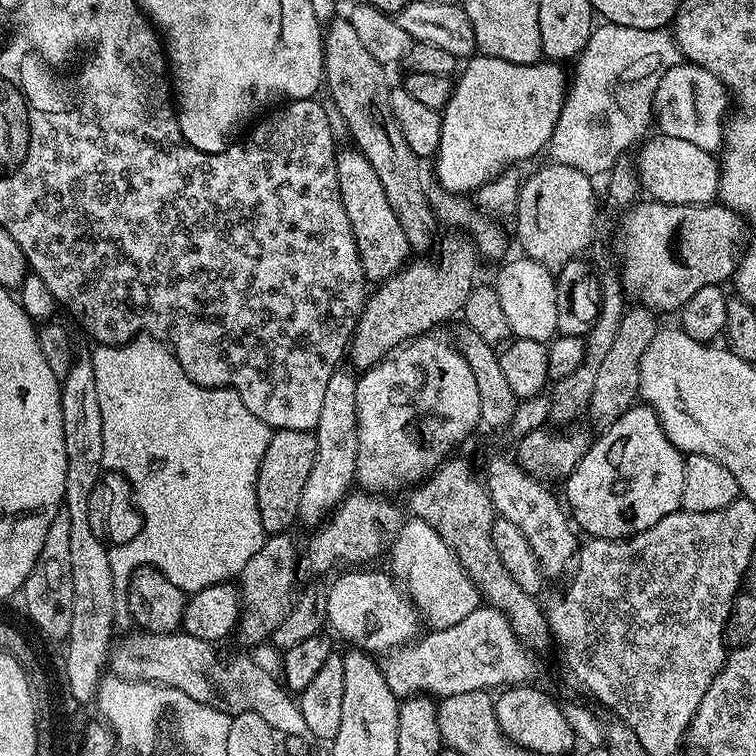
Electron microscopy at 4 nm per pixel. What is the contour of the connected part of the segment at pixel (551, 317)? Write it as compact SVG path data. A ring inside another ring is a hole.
M527 258L519 259L509 264L501 263L500 273L494 279L498 299L502 301L502 310L506 313L506 322L510 322L513 337L534 342L551 341L558 332L558 282L552 277L555 276L553 269Z

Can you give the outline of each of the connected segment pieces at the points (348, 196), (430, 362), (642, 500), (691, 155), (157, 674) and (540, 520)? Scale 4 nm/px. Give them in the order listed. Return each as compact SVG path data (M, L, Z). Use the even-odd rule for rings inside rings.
M341 147L336 153L336 173L342 206L346 210L346 218L350 218L350 230L358 246L365 281L383 282L409 263L410 249L406 233L386 198L386 190L382 190L382 182L378 182L378 174L374 174L374 166L370 166L370 162L366 162L366 158L355 147L347 147Z
M425 334L415 337L407 344L401 344L391 356L379 362L367 370L359 373L356 381L356 413L358 414L358 458L356 459L355 483L363 491L373 494L392 494L403 484L407 486L415 485L421 480L425 480L443 460L449 459L451 450L455 444L460 444L475 428L480 424L480 411L478 410L478 382L474 382L474 373L470 370L470 362L456 349L455 343L451 339L443 340L440 334Z
M634 406L626 414L622 414L622 418L618 418L618 422L614 422L607 430L599 433L595 438L597 440L593 439L589 443L588 452L582 458L582 462L578 462L578 466L568 475L568 479L563 485L563 488L565 487L565 498L563 497L563 499L566 501L567 511L570 513L575 527L581 533L589 532L587 535L597 540L627 540L630 536L637 536L642 530L650 530L650 526L662 522L662 518L666 518L666 514L681 511L685 453L678 451L674 446L674 442L670 442L670 438L666 438L666 430L662 430L655 410L647 406Z
M663 134L649 135L639 145L634 167L640 177L640 186L653 200L663 204L710 204L720 194L720 160L699 146L682 138Z
M182 630L170 635L155 635L152 632L134 632L134 635L124 639L121 644L115 645L110 652L109 669L120 680L136 683L164 684L168 688L178 689L187 694L196 702L214 706L231 717L246 712L258 714L263 721L268 722L276 734L284 736L308 736L306 721L302 718L302 710L294 699L293 693L284 686L260 664L250 657L236 654L229 659L221 658L217 648L211 641L196 638Z
M511 455L489 458L486 487L497 517L514 522L514 526L518 526L518 530L526 534L526 542L530 542L530 550L534 550L534 558L538 558L545 577L563 577L578 551L578 532L565 505L558 504L555 496L547 489L549 487L525 472Z

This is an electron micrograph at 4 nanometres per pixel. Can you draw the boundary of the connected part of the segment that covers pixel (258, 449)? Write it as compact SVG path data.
M141 335L135 340L129 340L127 344L105 344L93 349L90 355L94 366L94 390L98 390L98 410L102 414L104 466L109 473L117 472L118 475L128 479L128 484L132 487L132 496L136 499L136 508L144 519L140 533L129 544L120 544L117 548L109 547L110 574L114 574L117 589L127 589L128 581L140 568L157 568L165 578L174 582L174 586L185 590L199 590L206 586L235 581L246 566L246 562L250 562L250 558L258 554L266 539L262 518L258 514L256 483L260 463L266 454L266 446L270 442L273 429L258 418L254 418L250 410L246 410L246 402L242 402L242 398L233 388L203 388L190 378L186 378L175 352L168 345L161 344L159 340L153 340L150 336Z

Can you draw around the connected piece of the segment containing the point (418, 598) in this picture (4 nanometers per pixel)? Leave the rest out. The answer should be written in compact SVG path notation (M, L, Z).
M408 518L405 524L403 521L391 543L390 556L391 552L391 575L403 588L404 595L412 601L416 611L420 613L421 621L429 629L454 626L481 607L480 591L474 586L474 582L470 582L466 570L462 570L450 546L446 546L446 542L438 538L438 530L434 530L434 526L426 526L424 520L415 518Z

